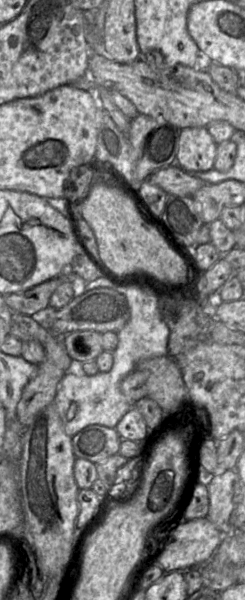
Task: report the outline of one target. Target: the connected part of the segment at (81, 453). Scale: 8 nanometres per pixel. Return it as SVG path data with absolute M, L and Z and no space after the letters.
M89 425L72 437L72 446L76 458L99 464L119 453L121 441L115 428Z

